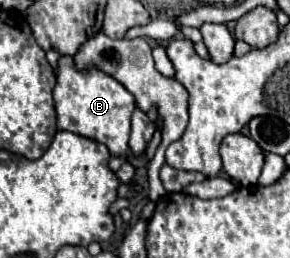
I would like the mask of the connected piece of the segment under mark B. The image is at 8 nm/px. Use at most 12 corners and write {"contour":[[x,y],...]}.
{"contour":[[62,55],[58,129],[128,153],[134,97]]}

